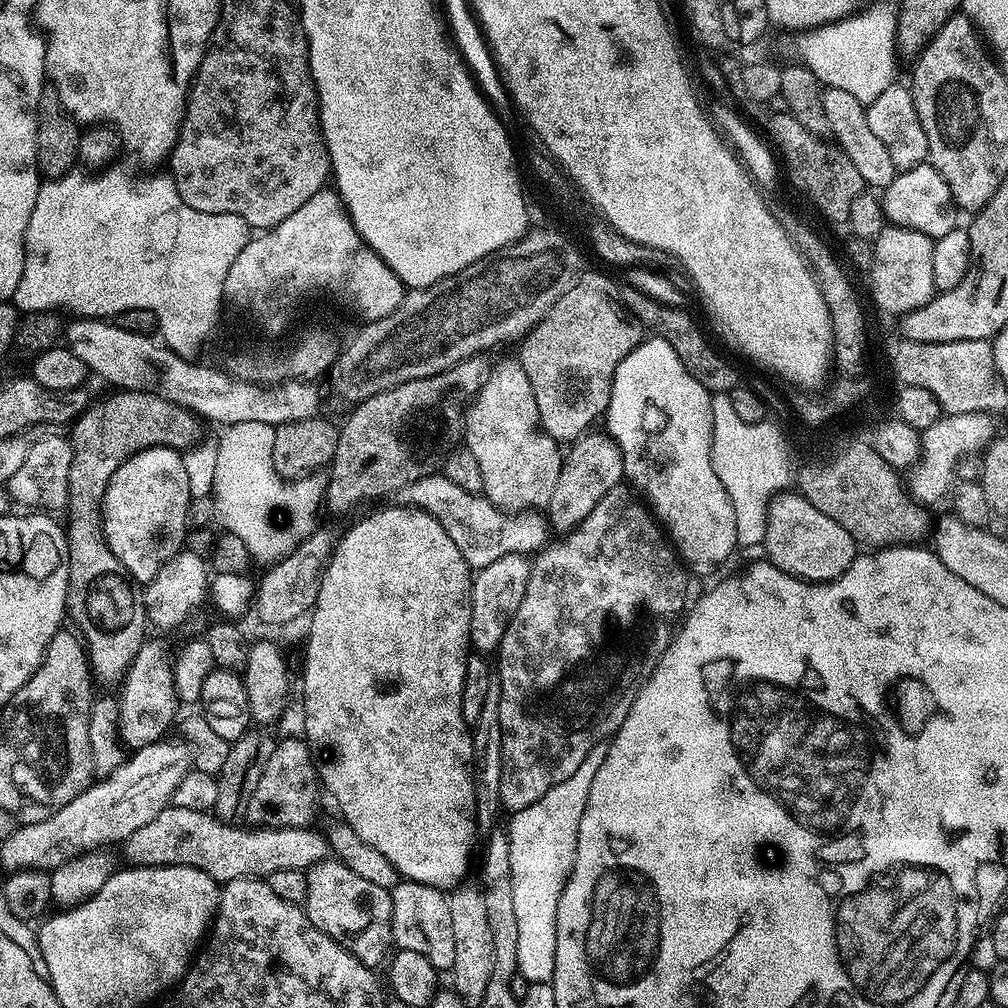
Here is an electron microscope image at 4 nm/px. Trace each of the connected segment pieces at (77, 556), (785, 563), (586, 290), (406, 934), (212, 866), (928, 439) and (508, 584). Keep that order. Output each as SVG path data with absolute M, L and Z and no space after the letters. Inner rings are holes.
M116 390L111 394L113 396L108 396L105 400L98 401L97 404L95 401L91 406L85 408L84 413L81 416L76 417L70 428L72 457L70 458L68 507L66 509L66 515L68 515L68 520L66 519L66 531L68 534L68 606L66 609L66 616L69 621L73 620L73 622L76 623L74 628L88 653L88 666L91 675L95 677L99 683L101 680L104 684L113 684L113 686L116 686L123 681L125 674L128 673L128 667L132 665L134 658L138 654L138 650L145 642L146 633L144 633L144 628L146 629L146 617L144 615L144 601L138 595L132 577L125 572L122 562L118 562L118 558L114 558L114 550L110 550L110 546L106 542L106 534L104 533L104 510L102 507L104 495L106 494L106 486L110 482L114 470L118 470L118 466L122 466L122 462L126 462L126 458L130 458L136 452L141 452L144 448L158 447L185 450L184 448L190 447L196 440L196 424L198 425L198 420L187 408L179 408L178 405L172 404L170 401L161 398L161 396L155 396L149 392L126 392L123 390Z
M784 490L779 494L772 496L768 501L768 524L764 530L763 551L766 550L766 559L768 563L778 566L791 576L797 576L800 580L810 580L813 582L823 582L826 580L837 580L846 569L854 563L858 555L858 545L834 518L826 518L818 506L814 506L805 496L801 496L799 491Z
M588 272L582 276L548 307L548 313L518 344L520 347L518 359L522 370L530 380L531 389L534 390L540 425L546 434L550 434L560 444L571 443L584 435L595 425L592 423L599 416L601 419L607 413L612 393L612 379L618 366L646 336L643 325L633 319L621 304L616 284L612 285L600 272Z
M401 879L390 891L395 947L414 950L430 958L437 970L451 970L454 966L454 918L450 918L447 895L441 889L405 879Z
M163 808L146 826L134 830L128 840L123 841L124 856L129 865L138 868L165 868L178 866L179 868L197 868L217 882L237 880L243 876L266 878L274 870L307 870L314 867L319 860L329 855L330 849L325 835L315 832L315 827L307 828L257 828L243 826L238 828L235 823L224 823L216 818L211 811L199 812L185 808Z
M987 411L967 412L957 416L944 414L937 424L923 429L922 459L911 473L913 474L911 487L922 504L933 506L932 504L938 503L943 496L945 499L953 490L957 464L965 457L983 453L992 443L998 430L992 425L991 418Z
M508 554L496 562L479 569L474 575L471 586L470 646L479 655L495 653L500 646L502 634L510 618L517 612L525 596L526 582L529 580L531 563L522 554Z

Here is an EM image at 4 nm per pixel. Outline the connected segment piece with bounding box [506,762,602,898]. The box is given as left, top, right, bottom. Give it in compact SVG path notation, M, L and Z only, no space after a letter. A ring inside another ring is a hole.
M592 764L578 766L566 782L558 782L558 786L550 786L534 806L526 806L526 810L511 813L509 824L506 824L508 842L510 844L510 874L516 872L520 880L516 880L516 896L557 896L562 898L562 890L566 886L569 874L576 861L576 851L578 850L578 826L582 822L582 810L586 810L586 798L590 798L590 786L594 782L594 777L598 775L598 770L602 764Z

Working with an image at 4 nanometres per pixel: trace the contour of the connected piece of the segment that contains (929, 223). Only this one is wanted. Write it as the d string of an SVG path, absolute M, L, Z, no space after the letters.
M927 162L897 171L890 186L883 189L882 203L884 218L889 225L918 230L931 236L933 241L942 238L942 234L950 234L950 230L958 227L958 209L956 200L950 194L950 186L946 186L946 178L942 178L942 174L935 172Z

